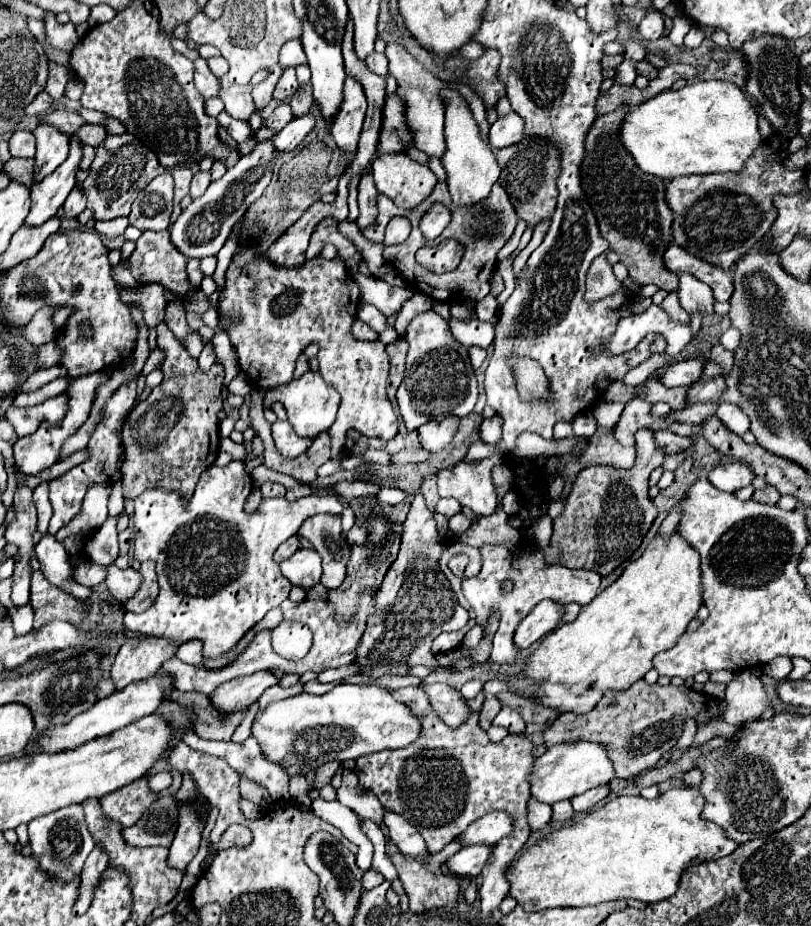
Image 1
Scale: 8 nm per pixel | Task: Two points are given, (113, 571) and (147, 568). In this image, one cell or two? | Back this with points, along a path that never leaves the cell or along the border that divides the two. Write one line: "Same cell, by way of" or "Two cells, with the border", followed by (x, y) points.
Two cells, with the border (123, 604), (128, 599), (133, 598), (136, 591), (140, 588), (142, 576), (139, 571)

